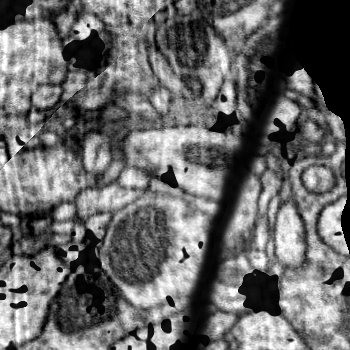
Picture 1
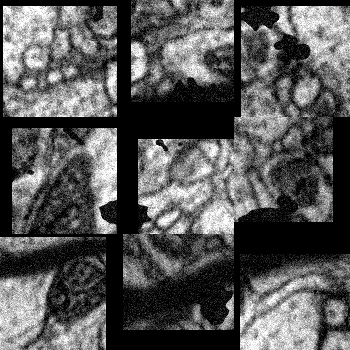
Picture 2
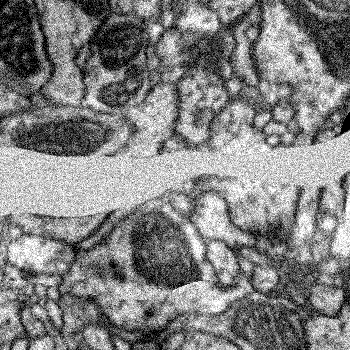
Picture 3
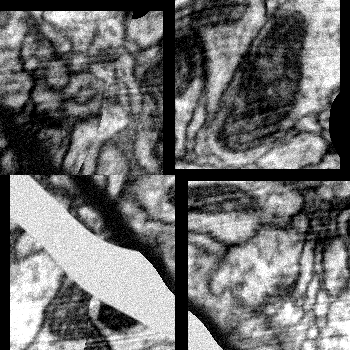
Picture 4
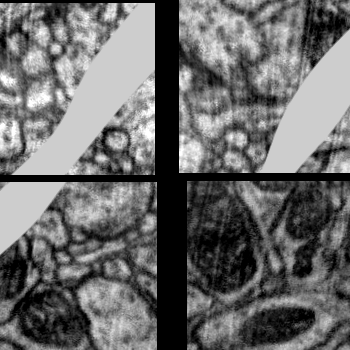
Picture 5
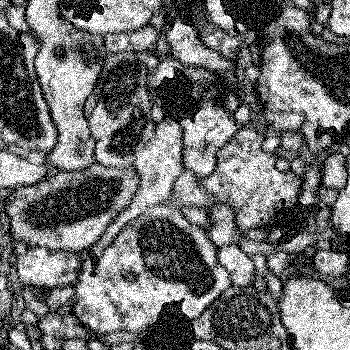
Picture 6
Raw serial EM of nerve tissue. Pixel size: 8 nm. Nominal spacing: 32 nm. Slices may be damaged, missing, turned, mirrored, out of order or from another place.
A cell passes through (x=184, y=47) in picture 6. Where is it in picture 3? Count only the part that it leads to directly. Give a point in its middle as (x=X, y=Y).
(x=191, y=16)

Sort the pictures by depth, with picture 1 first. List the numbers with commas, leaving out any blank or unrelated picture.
1, 2, 5, 4, 3, 6

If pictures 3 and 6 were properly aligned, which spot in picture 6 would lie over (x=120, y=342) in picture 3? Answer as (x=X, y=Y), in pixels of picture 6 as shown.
(x=97, y=346)

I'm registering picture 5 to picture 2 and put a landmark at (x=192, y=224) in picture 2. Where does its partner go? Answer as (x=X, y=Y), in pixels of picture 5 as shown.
(x=214, y=154)

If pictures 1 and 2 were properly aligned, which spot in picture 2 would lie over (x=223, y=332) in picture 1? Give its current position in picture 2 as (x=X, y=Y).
(x=185, y=233)

